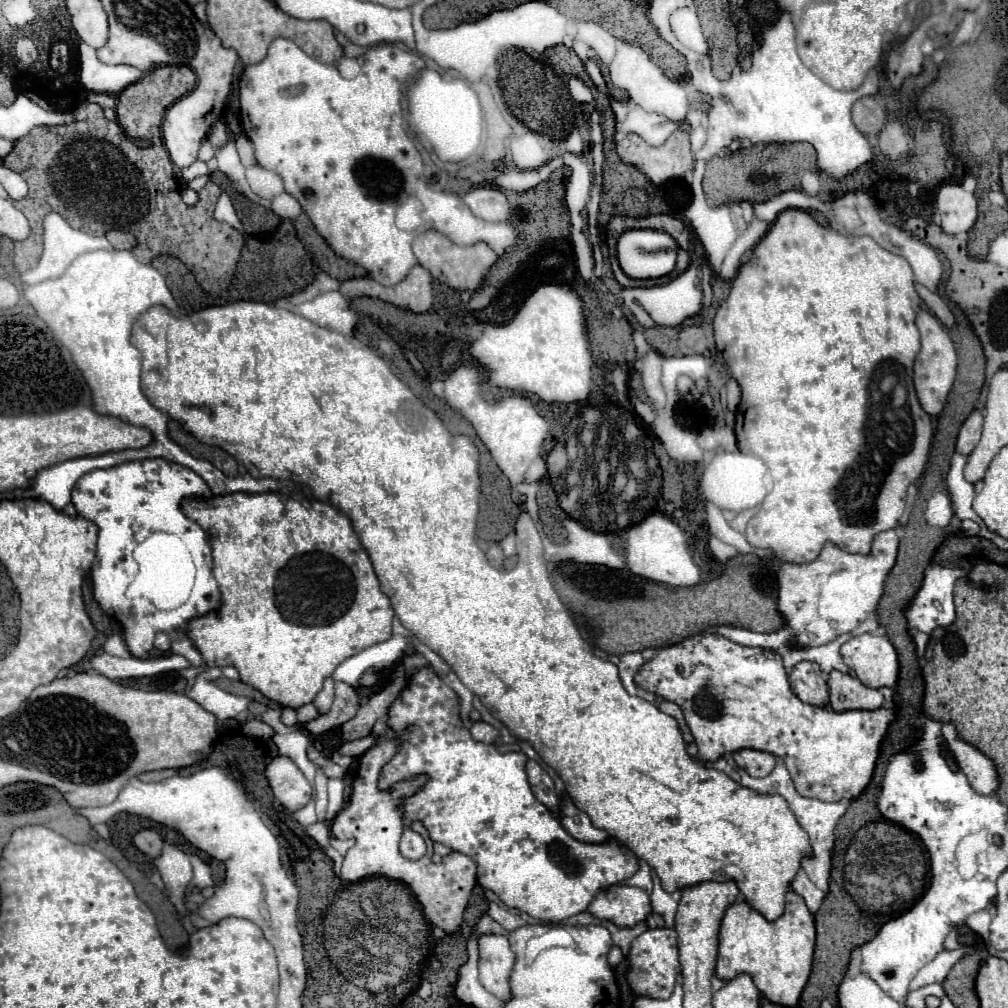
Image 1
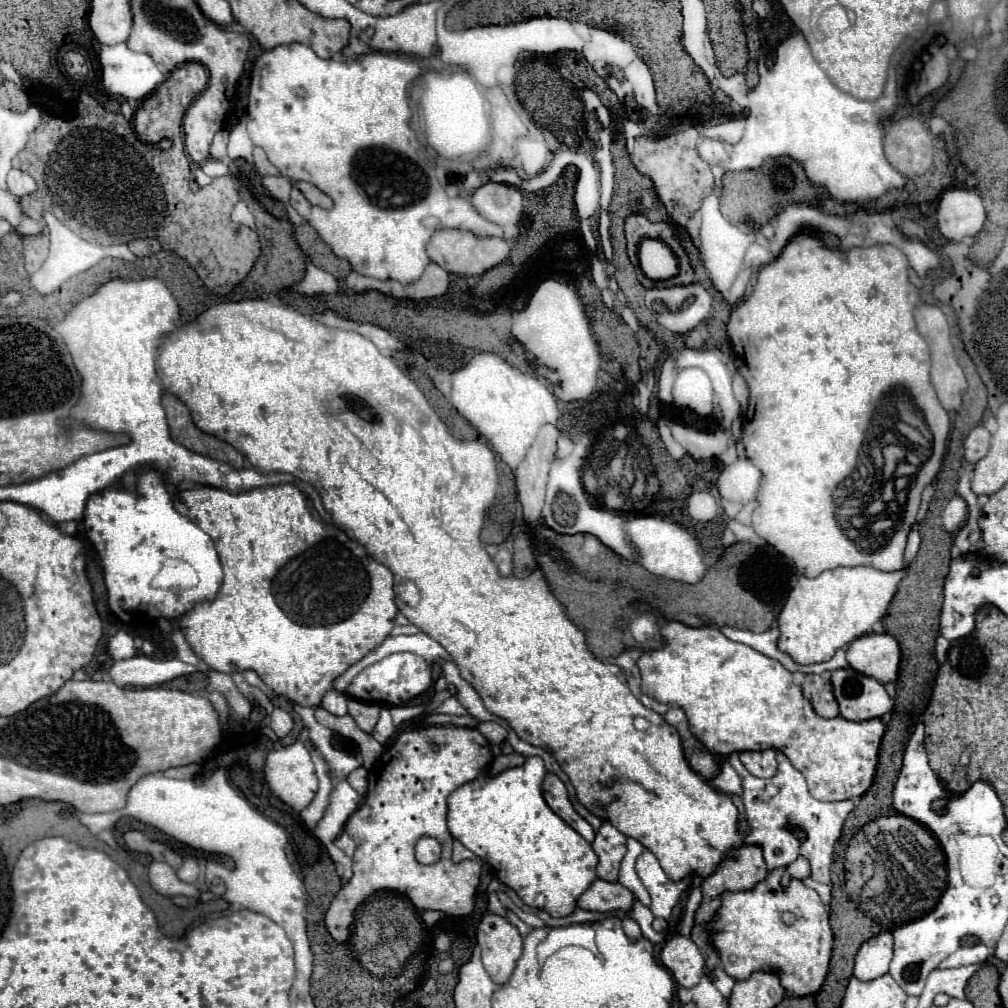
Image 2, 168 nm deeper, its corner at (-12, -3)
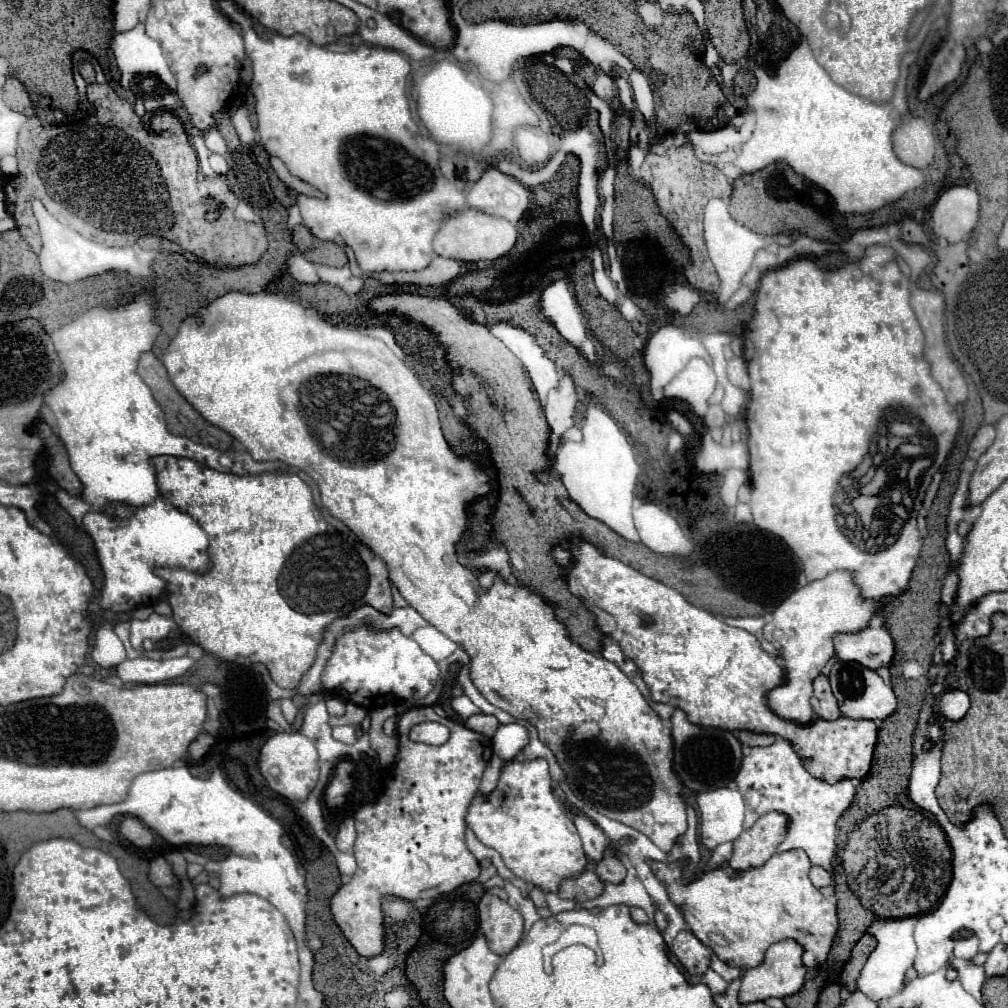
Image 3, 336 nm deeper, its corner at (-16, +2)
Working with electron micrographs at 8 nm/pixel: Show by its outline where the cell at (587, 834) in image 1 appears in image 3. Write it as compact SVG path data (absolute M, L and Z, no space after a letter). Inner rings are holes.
M606 850L604 858L596 864L596 874L600 876L602 882L612 882L612 884L622 884L626 878L626 868L610 850Z

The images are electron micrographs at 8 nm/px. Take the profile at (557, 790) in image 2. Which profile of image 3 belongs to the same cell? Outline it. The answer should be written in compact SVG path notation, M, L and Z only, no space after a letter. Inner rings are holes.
M578 816L576 818L576 828L578 828L578 834L582 838L582 844L584 844L584 852L586 856L592 860L592 862L600 862L600 858L604 856L604 850L608 848L608 838L604 836L602 830L598 830L594 826L594 822L586 816Z

